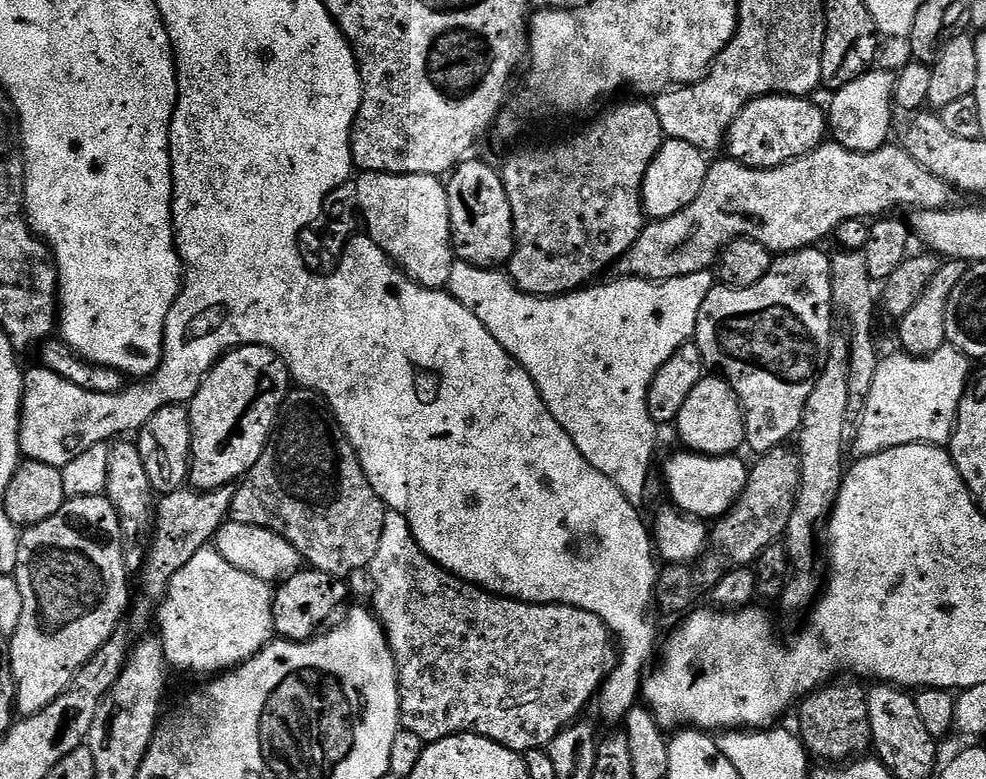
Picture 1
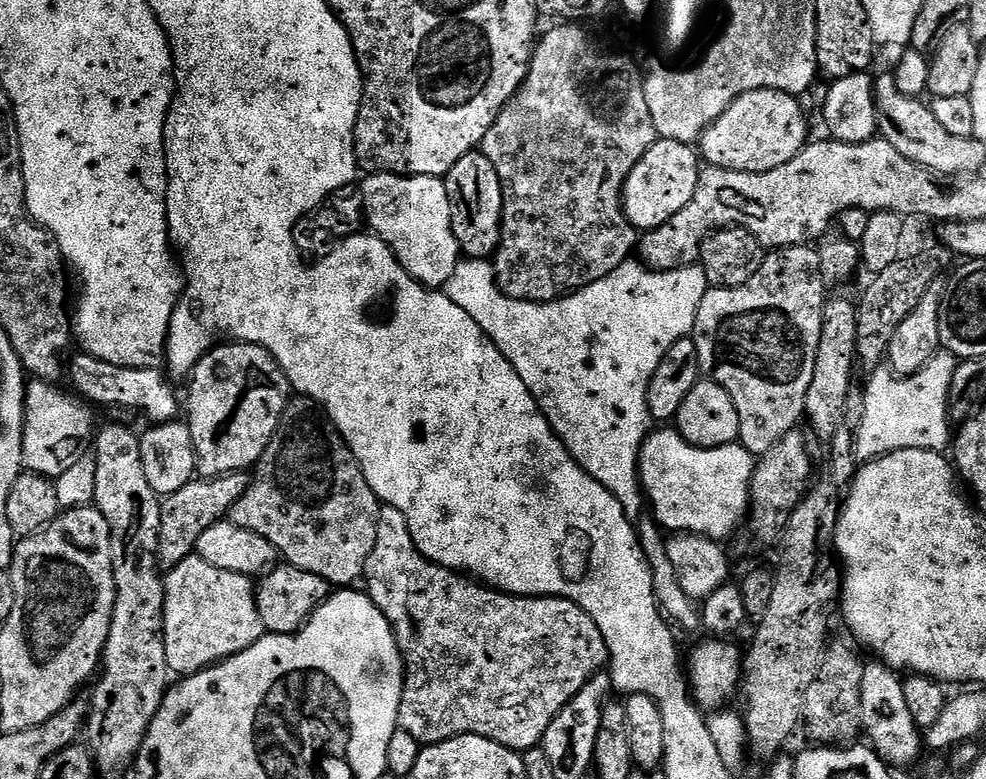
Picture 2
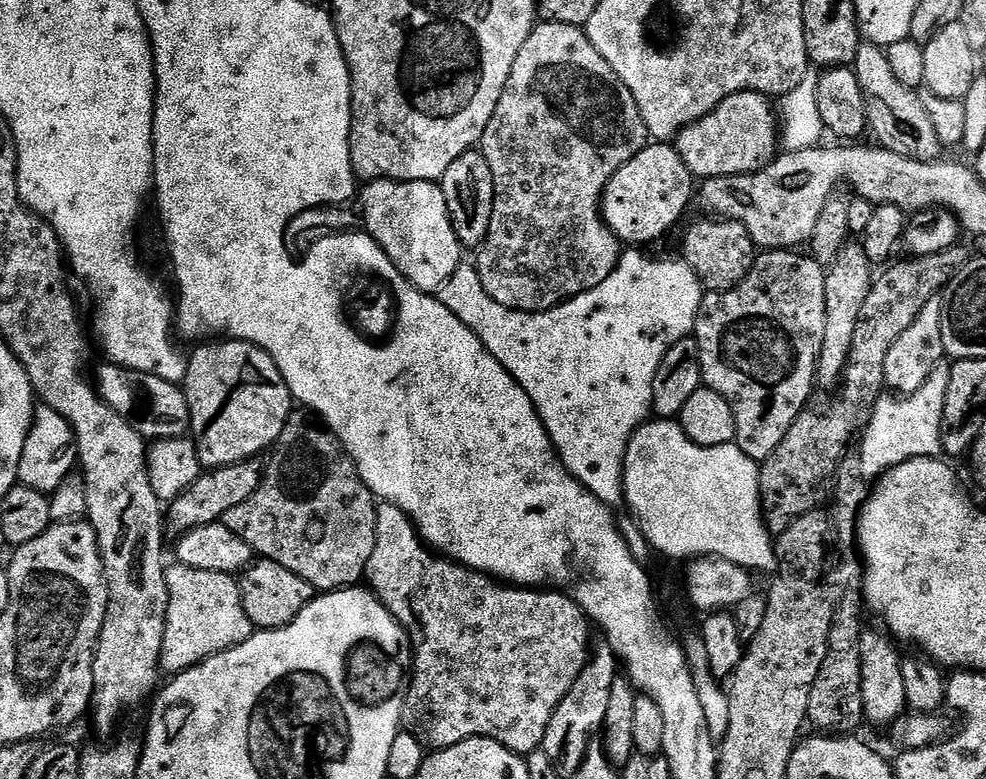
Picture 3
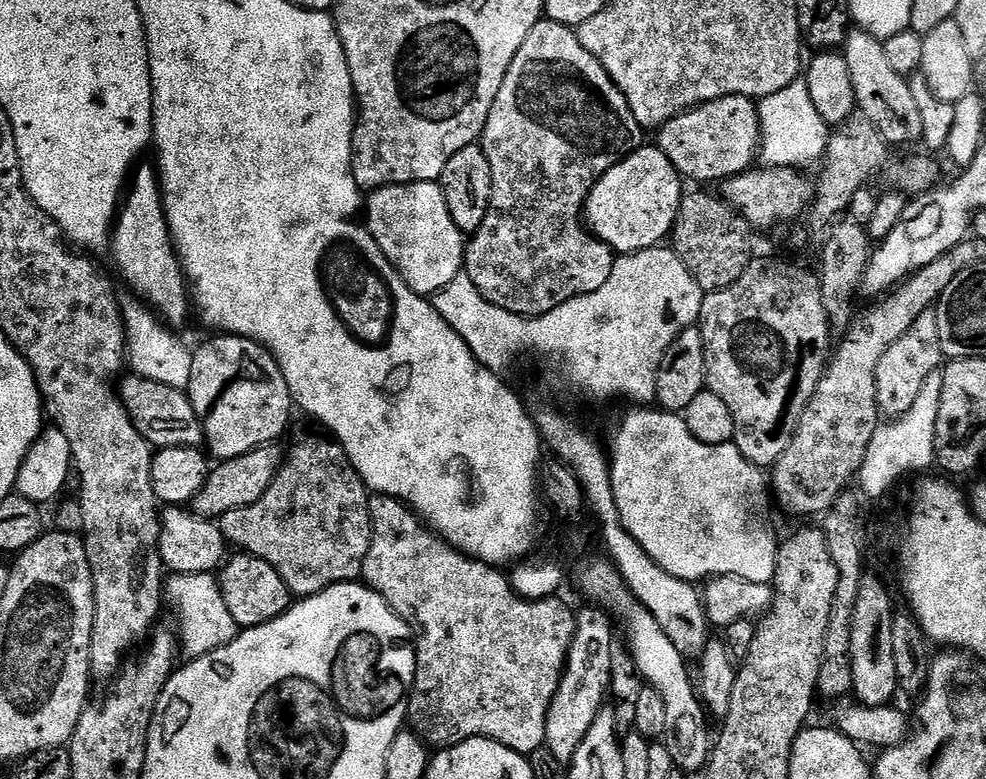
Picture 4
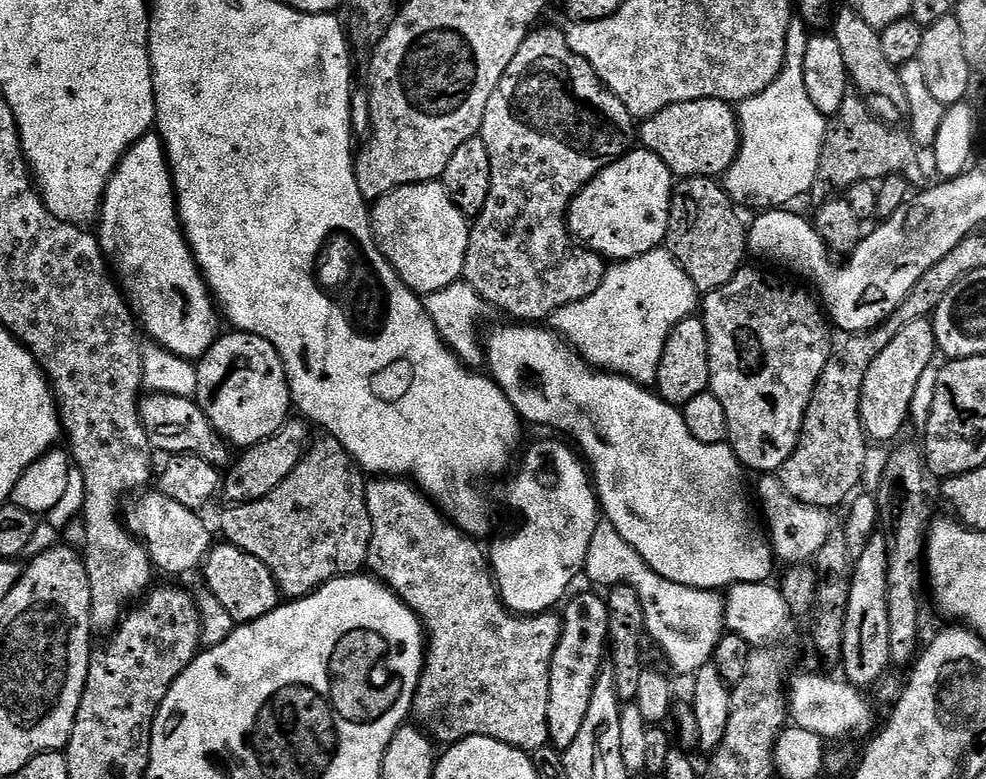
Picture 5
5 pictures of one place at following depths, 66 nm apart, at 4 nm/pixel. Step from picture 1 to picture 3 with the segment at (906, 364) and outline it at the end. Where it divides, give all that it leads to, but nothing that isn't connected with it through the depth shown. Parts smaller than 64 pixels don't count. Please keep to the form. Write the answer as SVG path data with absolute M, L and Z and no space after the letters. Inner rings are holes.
M947 367L934 369L921 388L904 395L884 394L871 405L868 422L862 429L860 440L860 473L865 478L879 478L894 466L910 458L939 457L944 447L940 441L942 410L946 402L948 385Z

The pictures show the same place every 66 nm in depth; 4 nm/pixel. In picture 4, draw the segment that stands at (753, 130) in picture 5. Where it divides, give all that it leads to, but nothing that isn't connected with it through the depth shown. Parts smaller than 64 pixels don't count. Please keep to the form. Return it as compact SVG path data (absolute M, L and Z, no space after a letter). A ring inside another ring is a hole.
M798 78L786 90L778 90L778 94L770 94L759 101L758 111L760 114L760 146L758 156L767 167L770 168L794 168L804 170L807 164L812 164L823 157L828 149L828 137L830 135L829 124L822 120L818 111L815 110L810 100L810 90L804 78Z

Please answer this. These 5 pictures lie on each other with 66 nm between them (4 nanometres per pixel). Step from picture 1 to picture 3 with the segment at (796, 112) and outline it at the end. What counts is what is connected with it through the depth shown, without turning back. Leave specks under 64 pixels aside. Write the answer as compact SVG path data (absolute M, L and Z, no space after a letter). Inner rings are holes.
M739 92L723 100L698 122L680 129L674 146L693 177L705 181L723 176L745 176L761 172L772 163L778 155L776 147L782 144L782 124L772 104L762 92Z

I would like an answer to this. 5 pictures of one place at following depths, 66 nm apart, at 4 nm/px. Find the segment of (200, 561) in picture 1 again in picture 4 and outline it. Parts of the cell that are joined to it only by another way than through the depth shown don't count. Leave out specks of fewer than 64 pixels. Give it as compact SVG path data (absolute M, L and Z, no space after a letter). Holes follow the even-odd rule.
M213 573L173 575L167 581L166 596L170 601L170 608L172 604L173 610L180 615L181 626L184 627L179 629L178 635L182 641L183 655L187 659L196 659L220 649L239 635L240 629L225 604L219 579Z

